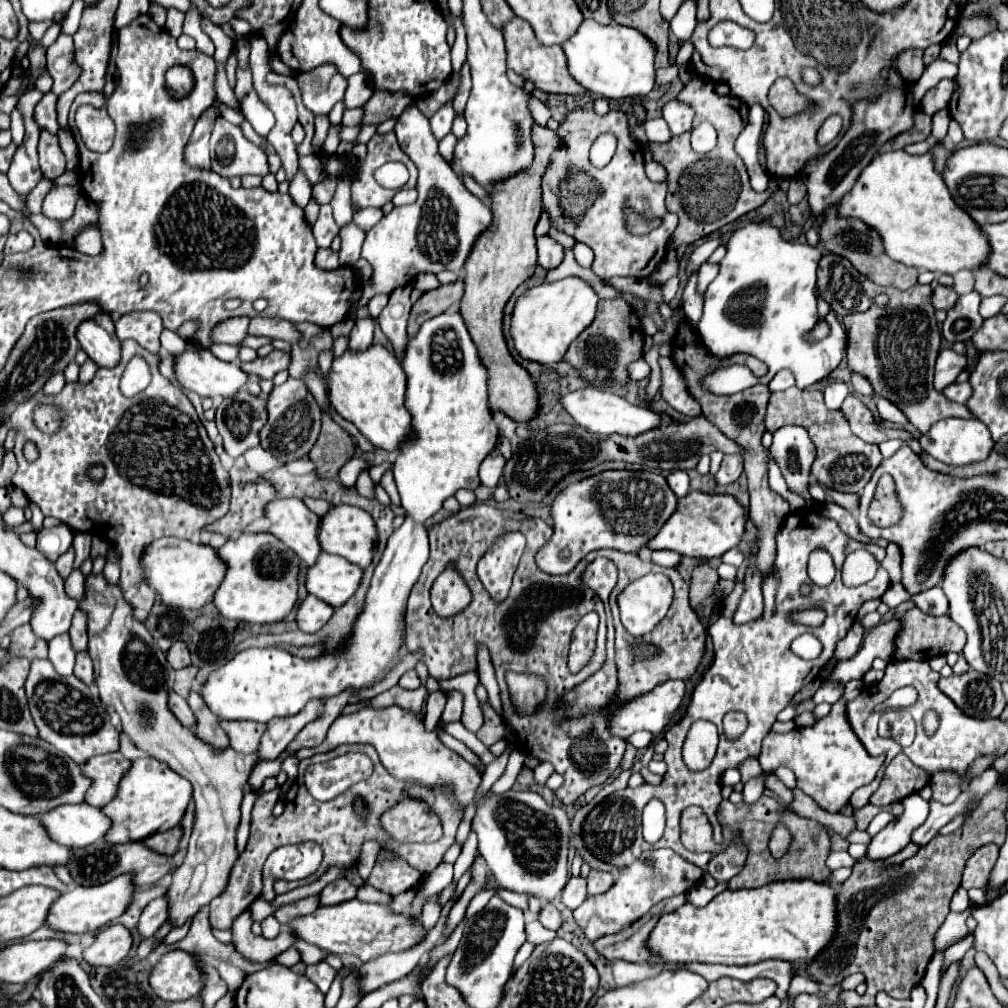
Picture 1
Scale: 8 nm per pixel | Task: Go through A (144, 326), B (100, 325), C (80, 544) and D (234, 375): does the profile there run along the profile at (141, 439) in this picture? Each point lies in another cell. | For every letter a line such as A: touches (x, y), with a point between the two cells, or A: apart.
A: touches (141, 345)
B: touches (118, 361)
C: touches (84, 532)
D: touches (179, 386)

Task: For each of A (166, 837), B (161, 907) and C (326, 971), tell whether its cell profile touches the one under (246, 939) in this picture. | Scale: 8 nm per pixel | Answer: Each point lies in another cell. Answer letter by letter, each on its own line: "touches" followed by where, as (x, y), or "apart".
A: apart
B: apart
C: apart

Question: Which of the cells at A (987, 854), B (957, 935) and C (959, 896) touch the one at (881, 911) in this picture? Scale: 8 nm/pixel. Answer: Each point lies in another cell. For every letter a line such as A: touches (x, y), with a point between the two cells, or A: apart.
A: touches (972, 854)
B: touches (937, 930)
C: touches (951, 898)

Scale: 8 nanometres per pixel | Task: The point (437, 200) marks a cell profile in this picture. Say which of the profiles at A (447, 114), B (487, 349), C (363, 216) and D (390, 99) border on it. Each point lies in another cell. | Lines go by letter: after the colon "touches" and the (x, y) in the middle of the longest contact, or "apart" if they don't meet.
A: touches (431, 130)
B: touches (478, 236)
C: touches (375, 224)
D: touches (403, 111)

